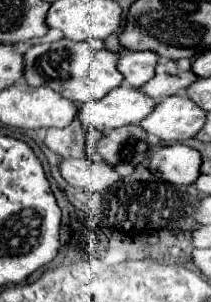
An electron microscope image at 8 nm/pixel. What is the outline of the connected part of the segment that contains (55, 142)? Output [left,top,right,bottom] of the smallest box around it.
[45,120,101,158]

